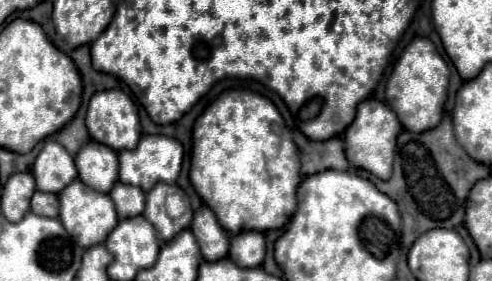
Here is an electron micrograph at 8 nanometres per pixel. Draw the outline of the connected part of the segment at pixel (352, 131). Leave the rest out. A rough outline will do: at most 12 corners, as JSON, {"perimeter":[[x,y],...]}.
{"perimeter":[[377,99],[357,105],[345,131],[355,167],[387,181],[393,171],[395,113]]}

